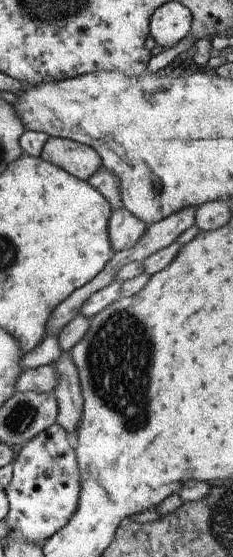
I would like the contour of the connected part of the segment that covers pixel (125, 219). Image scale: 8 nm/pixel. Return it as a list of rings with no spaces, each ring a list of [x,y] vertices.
[[[124,208],[112,210],[108,218],[108,237],[113,252],[133,248],[147,227]]]

